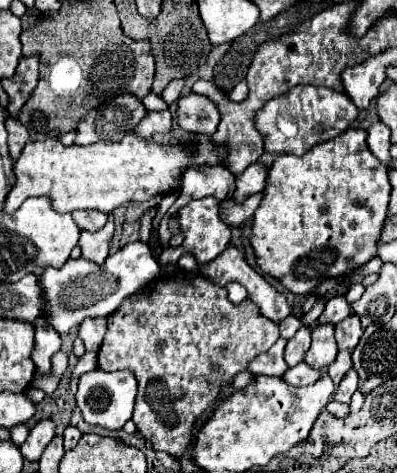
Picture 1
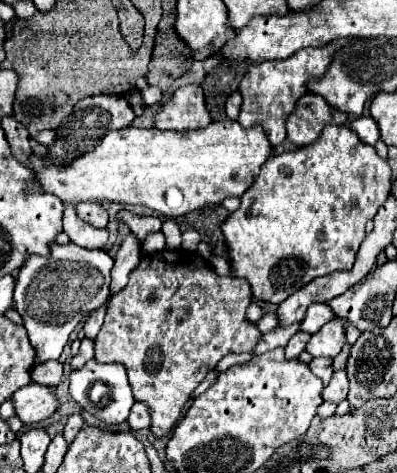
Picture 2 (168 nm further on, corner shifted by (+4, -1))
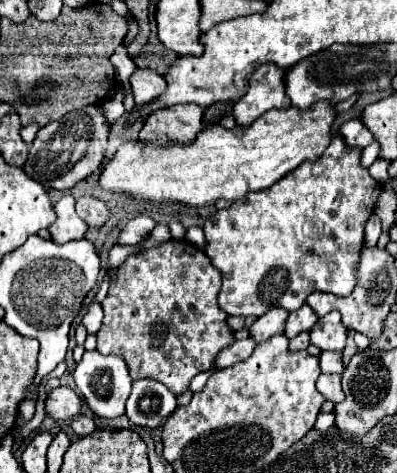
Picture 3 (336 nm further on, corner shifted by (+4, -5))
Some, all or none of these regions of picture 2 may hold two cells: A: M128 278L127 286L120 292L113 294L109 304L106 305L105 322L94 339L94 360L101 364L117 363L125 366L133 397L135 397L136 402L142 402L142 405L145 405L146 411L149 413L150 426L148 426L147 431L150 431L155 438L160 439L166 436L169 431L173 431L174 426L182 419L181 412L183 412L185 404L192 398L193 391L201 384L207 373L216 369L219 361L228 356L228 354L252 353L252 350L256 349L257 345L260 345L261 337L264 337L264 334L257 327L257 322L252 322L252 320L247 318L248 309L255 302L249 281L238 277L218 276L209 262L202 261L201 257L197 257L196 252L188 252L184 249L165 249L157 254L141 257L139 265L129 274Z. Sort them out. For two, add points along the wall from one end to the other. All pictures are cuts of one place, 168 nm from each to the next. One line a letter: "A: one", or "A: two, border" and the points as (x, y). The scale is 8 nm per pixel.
A: one

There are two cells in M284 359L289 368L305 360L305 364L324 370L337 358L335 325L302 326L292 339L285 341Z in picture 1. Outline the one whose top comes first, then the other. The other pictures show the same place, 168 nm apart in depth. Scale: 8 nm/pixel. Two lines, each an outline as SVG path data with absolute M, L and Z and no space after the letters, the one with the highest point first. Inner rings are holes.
M335 325L312 326L312 342L305 353L305 364L315 369L324 370L337 358L337 340L335 340Z
M302 326L292 339L286 340L284 349L284 359L289 368L299 364L305 358L312 342L312 327Z

